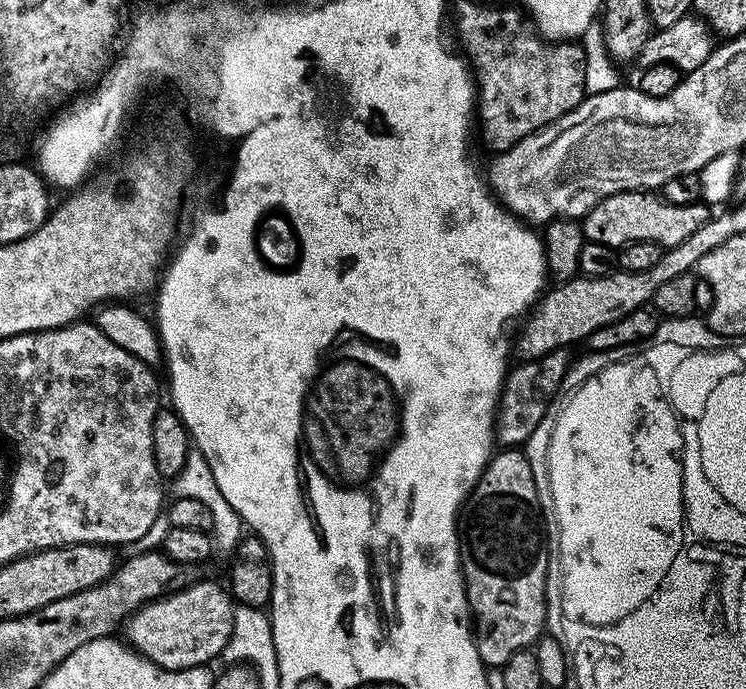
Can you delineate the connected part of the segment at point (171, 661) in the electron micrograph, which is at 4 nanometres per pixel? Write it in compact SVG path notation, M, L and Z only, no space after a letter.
M204 580L173 596L165 594L145 604L126 621L127 643L147 660L153 660L168 672L185 672L187 668L211 665L211 660L223 653L228 639L232 637L232 623L236 617L233 597L221 588Z

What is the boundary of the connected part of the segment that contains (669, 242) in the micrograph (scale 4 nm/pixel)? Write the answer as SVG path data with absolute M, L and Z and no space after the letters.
M652 190L639 192L619 192L602 198L582 217L585 241L593 240L607 248L620 250L623 244L636 244L639 240L653 240L667 250L686 242L707 222L709 209L703 203L695 202L686 205L674 205L664 200L663 195Z

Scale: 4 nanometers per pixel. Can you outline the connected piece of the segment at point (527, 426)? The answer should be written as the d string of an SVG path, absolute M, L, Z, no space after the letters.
M556 349L539 357L537 361L526 360L523 361L524 364L509 369L497 409L496 427L497 439L501 439L505 447L516 448L523 445L537 426L545 421L548 404L558 386L563 385L570 367L568 354L567 349Z

